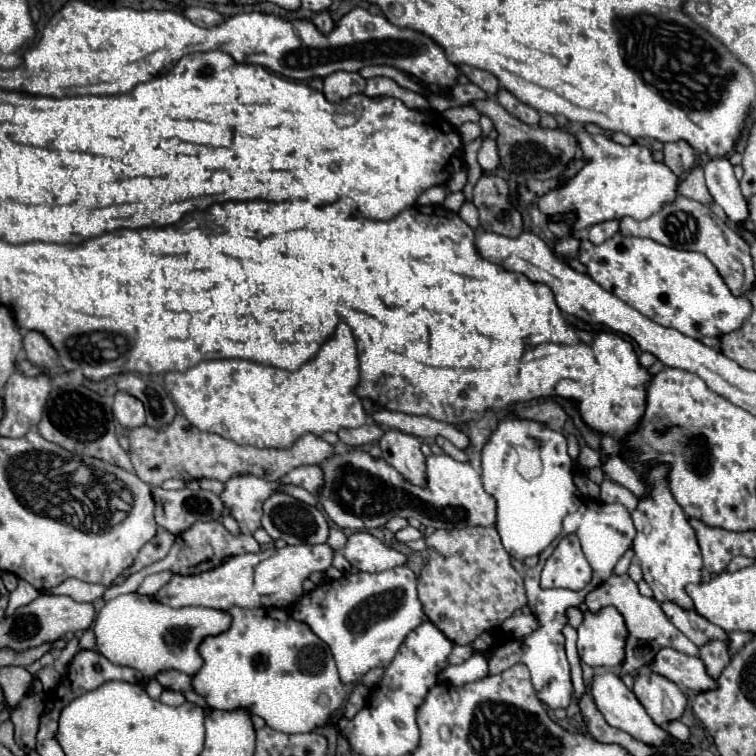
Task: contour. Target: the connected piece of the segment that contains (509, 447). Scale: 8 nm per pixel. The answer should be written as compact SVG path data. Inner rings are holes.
M504 418L482 450L484 490L496 498L496 530L504 550L516 560L538 556L560 534L562 520L582 504L582 494L572 482L572 462L566 454L566 438L538 422ZM522 446L538 450L542 472L534 480L524 480L516 469Z

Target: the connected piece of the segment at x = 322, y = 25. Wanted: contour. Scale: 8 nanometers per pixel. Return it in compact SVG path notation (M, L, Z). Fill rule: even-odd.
M330 10L318 12L312 20L314 20L314 24L318 26L320 32L326 32L326 34L328 34L328 32L334 28L334 20L332 20L332 16L330 16Z

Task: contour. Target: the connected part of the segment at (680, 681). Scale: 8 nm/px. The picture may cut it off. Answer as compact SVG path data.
M660 648L648 668L668 680L672 680L678 686L706 692L710 688L716 688L716 680L710 680L706 676L706 668L700 658L686 656L682 652L676 652L674 648Z

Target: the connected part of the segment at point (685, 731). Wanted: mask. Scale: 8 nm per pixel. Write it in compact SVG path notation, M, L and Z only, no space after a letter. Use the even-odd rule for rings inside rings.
M674 720L674 724L668 724L666 726L670 736L674 736L678 742L686 742L690 738L690 728L686 724L682 724L680 720Z

